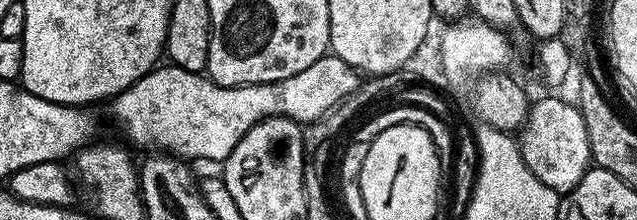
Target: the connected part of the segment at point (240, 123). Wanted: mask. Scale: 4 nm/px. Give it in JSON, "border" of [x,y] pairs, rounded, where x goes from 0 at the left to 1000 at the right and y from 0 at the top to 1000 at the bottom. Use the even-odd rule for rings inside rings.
{"border":[[[524,245],[498,264],[491,300],[479,300],[479,318],[454,355],[441,355],[421,382],[386,382],[364,400],[347,391],[339,364],[309,327],[284,318],[273,300],[256,305],[239,309],[237,327],[221,350],[214,382],[203,391],[188,436],[179,441],[171,473],[174,527],[181,541],[182,573],[193,595],[192,632],[201,659],[237,673],[231,682],[248,682],[251,695],[278,709],[283,727],[295,736],[355,727],[359,700],[366,700],[372,645],[378,645],[378,627],[385,627],[385,609],[391,609],[391,591],[403,573],[403,555],[424,527],[452,527],[455,545],[465,545],[471,573],[490,564],[512,509],[527,491],[542,441],[556,427],[567,377],[565,332],[559,327],[554,300],[535,282],[535,264]]]}

